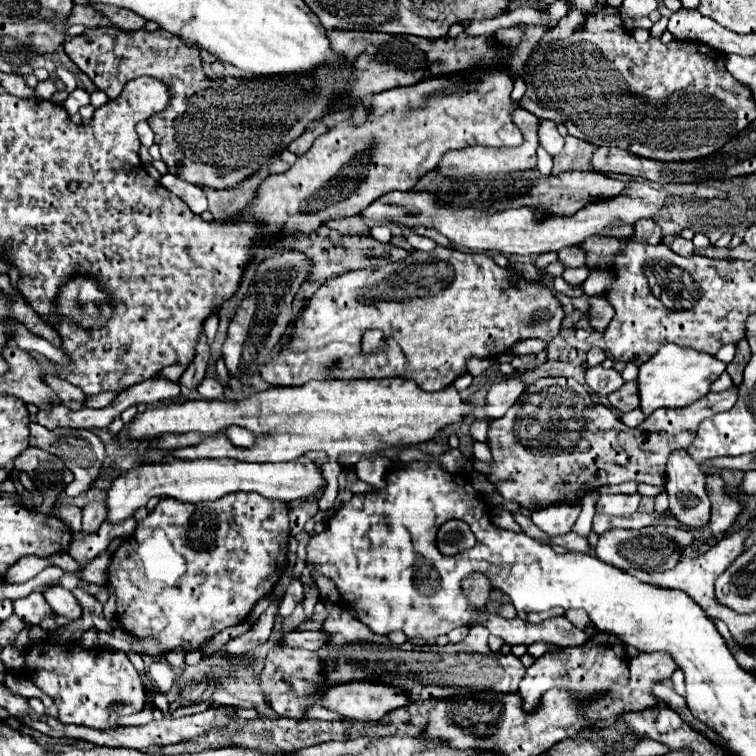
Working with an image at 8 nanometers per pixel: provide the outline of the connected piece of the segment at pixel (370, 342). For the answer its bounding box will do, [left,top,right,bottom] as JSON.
[362,329,386,353]

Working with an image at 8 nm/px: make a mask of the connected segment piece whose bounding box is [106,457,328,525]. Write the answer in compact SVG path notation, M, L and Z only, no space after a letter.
M298 457L298 461L288 463L244 463L236 459L190 459L190 461L170 461L170 465L148 465L148 469L132 469L132 473L124 473L118 479L112 481L112 487L106 495L106 523L118 525L130 517L140 507L146 507L146 503L152 497L174 497L186 503L200 503L200 501L216 501L228 493L234 491L256 491L268 499L280 499L280 501L294 501L302 497L318 497L318 489L324 489L328 485L322 467L310 461L308 457Z

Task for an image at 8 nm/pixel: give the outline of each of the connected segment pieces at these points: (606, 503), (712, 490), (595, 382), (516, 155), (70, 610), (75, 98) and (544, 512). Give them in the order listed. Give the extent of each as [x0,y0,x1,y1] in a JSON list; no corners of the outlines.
[[596,495,640,515],[706,477,740,537],[586,365,624,395],[438,109,538,177],[44,585,82,621],[64,89,90,115],[532,503,582,537]]

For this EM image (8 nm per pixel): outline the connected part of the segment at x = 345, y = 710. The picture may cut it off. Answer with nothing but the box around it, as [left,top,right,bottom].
[322,681,406,721]

